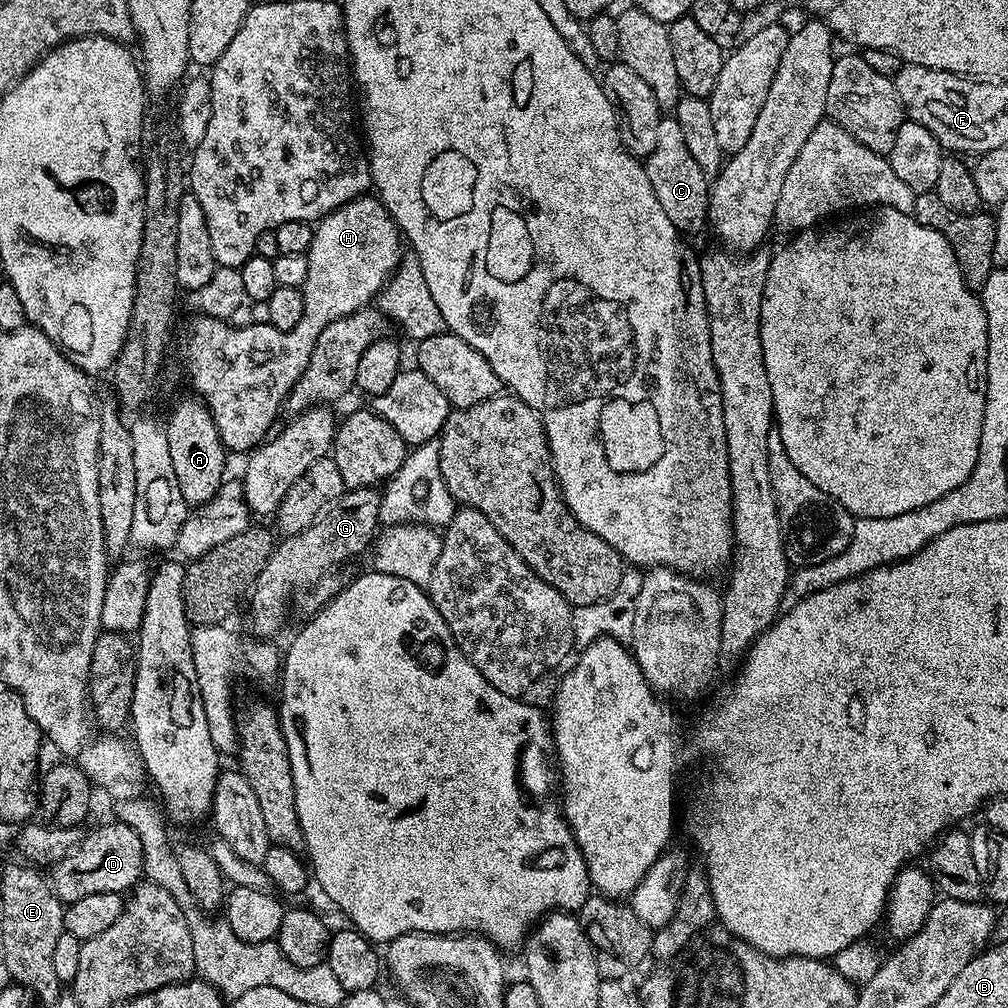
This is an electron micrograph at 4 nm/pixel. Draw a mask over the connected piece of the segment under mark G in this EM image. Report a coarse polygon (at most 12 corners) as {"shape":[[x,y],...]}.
{"shape":[[381,489],[345,491],[285,536],[254,581],[248,624],[272,638],[288,599],[352,560],[381,527]]}

